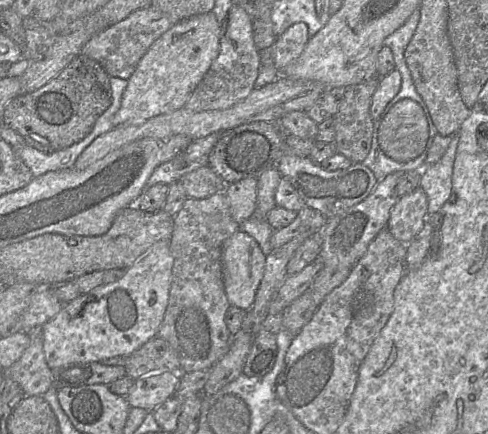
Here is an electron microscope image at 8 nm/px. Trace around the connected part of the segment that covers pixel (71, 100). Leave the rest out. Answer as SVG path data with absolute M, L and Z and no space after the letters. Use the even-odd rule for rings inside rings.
M78 55L55 78L34 92L12 99L4 110L3 125L15 130L27 145L45 153L63 150L84 139L93 129L96 120L111 105L110 76L94 59Z

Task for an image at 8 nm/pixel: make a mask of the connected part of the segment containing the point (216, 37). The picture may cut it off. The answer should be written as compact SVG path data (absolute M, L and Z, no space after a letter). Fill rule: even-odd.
M210 11L182 20L162 34L127 80L120 108L112 119L114 128L138 125L184 107L219 54L221 27L222 23Z

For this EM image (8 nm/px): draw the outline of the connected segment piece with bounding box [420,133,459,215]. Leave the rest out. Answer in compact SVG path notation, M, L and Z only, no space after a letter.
M457 133L441 159L421 170L420 187L427 195L429 215L437 215L451 195L452 174L458 144Z

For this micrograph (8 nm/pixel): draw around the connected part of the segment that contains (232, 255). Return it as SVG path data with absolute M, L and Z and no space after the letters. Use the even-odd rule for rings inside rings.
M242 230L232 234L222 246L221 264L224 289L230 305L247 311L252 306L264 275L266 256L257 241Z

